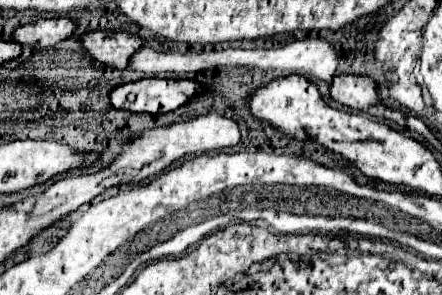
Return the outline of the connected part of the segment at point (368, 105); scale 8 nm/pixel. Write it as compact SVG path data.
M352 74L334 76L330 82L330 98L360 114L394 120L404 126L404 118L398 118L396 112L392 112L380 104L380 98L376 92L376 82L368 76L352 76Z

